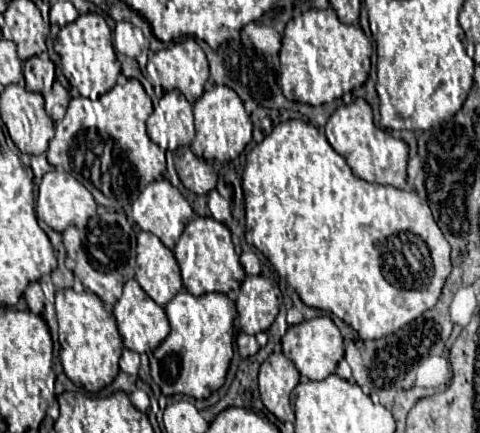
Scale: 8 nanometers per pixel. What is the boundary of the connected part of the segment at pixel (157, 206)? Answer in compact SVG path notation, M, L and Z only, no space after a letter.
M166 179L146 185L146 189L140 193L140 197L132 203L132 213L134 213L134 221L140 225L140 229L154 233L168 249L172 249L178 243L180 233L184 231L186 223L190 219L194 219L194 211L188 205L186 197L176 187L172 187Z

